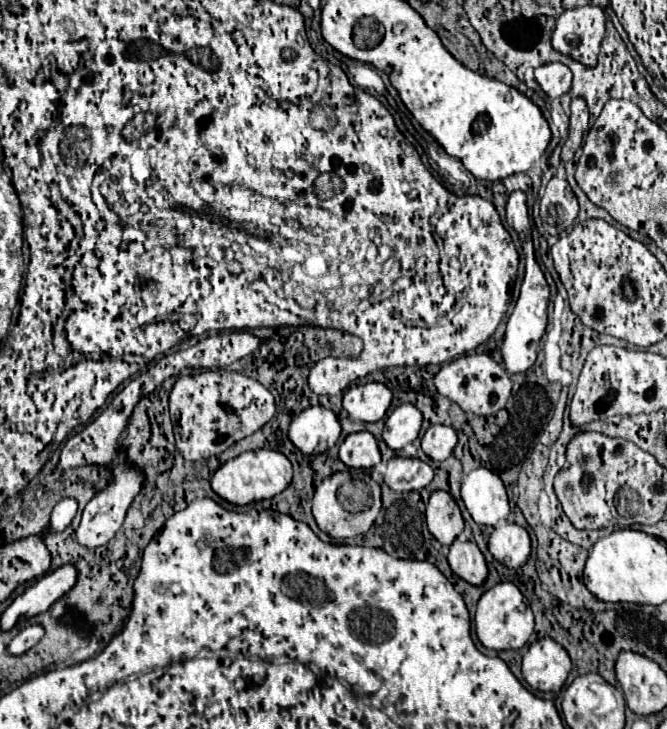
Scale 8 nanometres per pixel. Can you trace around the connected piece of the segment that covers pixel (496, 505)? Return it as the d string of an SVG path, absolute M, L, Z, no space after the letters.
M487 468L469 472L469 476L461 484L461 498L467 512L477 524L495 526L509 514L505 486L501 478Z

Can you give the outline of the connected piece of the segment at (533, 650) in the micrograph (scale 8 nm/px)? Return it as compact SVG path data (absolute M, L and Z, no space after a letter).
M551 638L533 642L523 656L523 678L539 692L559 692L569 676L571 660L563 646Z

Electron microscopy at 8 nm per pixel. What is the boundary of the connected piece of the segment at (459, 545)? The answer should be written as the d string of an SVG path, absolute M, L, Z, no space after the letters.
M455 540L449 548L447 560L449 560L453 574L459 576L461 580L473 586L481 586L487 580L489 572L487 572L485 558L481 550L477 548L477 544L469 540Z

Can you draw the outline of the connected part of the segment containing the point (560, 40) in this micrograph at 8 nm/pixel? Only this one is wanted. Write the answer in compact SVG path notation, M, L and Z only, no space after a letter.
M579 6L565 10L555 26L551 44L585 66L597 64L601 40L605 36L605 12L601 6Z

